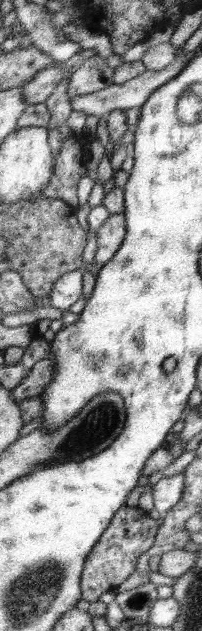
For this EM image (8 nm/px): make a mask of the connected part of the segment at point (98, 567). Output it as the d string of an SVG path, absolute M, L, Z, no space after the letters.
M122 507L118 509L110 526L104 530L98 543L88 554L82 571L82 599L94 603L102 593L114 591L125 579L130 579L136 569L138 558L148 551L155 542L159 525L156 520L139 507Z

